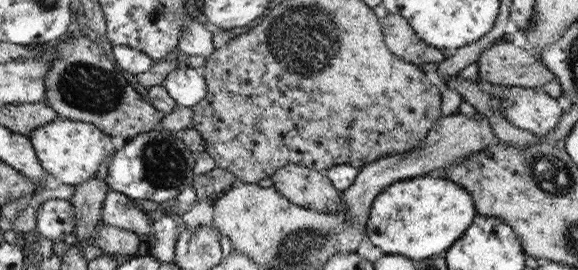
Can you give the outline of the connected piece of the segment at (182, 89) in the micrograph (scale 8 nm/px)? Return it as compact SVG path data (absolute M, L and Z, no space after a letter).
M186 65L174 69L163 82L163 87L170 97L184 107L194 107L207 93L207 84L203 73Z

